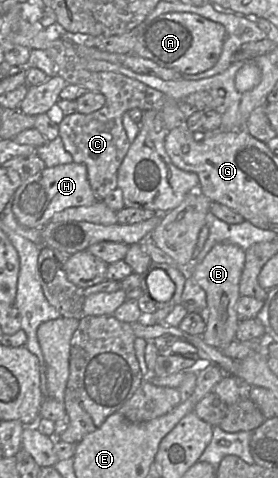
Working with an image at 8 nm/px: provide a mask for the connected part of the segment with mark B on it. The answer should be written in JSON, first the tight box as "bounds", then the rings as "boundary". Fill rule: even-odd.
{"bounds":[189,243,245,350],"boundary":[[[217,243],[200,263],[190,267],[189,278],[206,292],[207,297],[207,307],[199,313],[206,322],[206,330],[202,338],[208,345],[219,350],[223,350],[236,339],[236,331],[240,322],[236,306],[241,297],[239,284],[245,259],[245,251],[239,246]]]}

